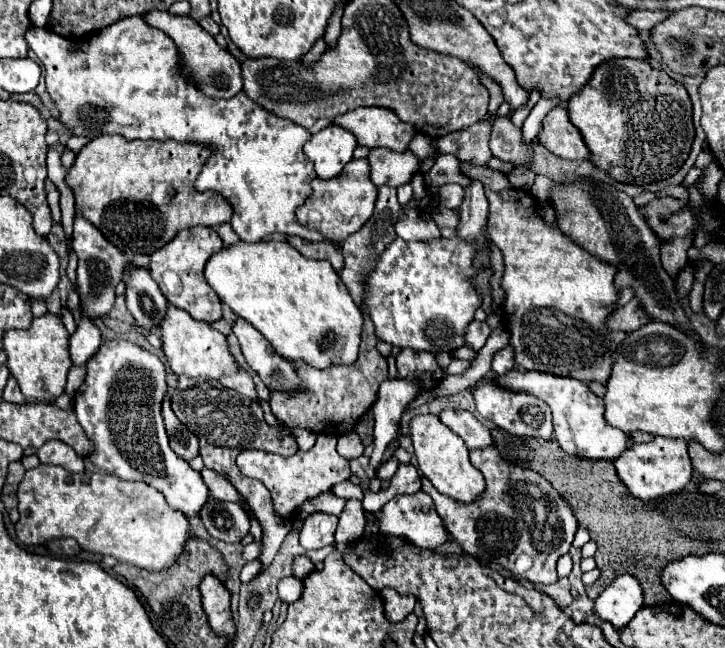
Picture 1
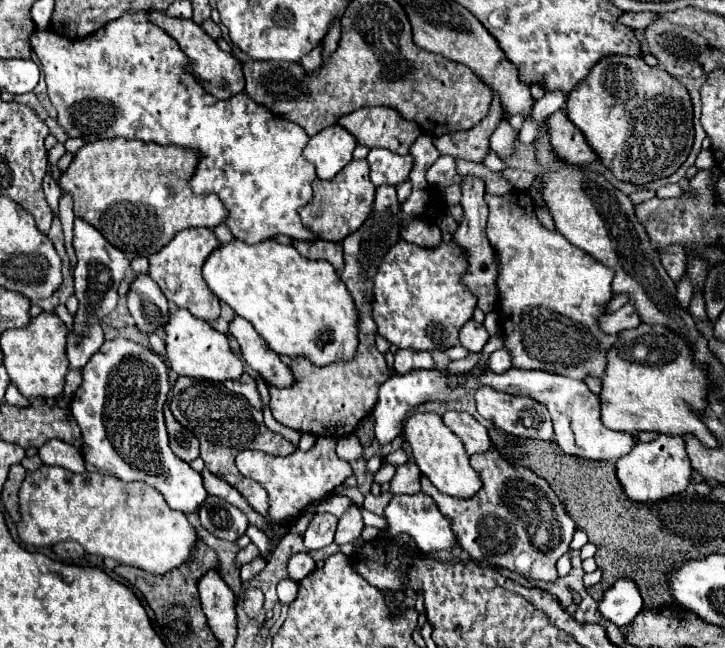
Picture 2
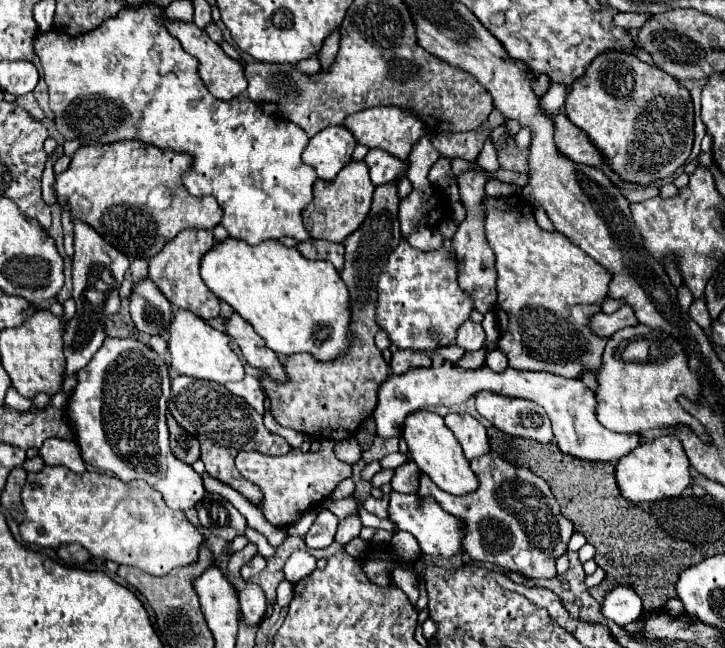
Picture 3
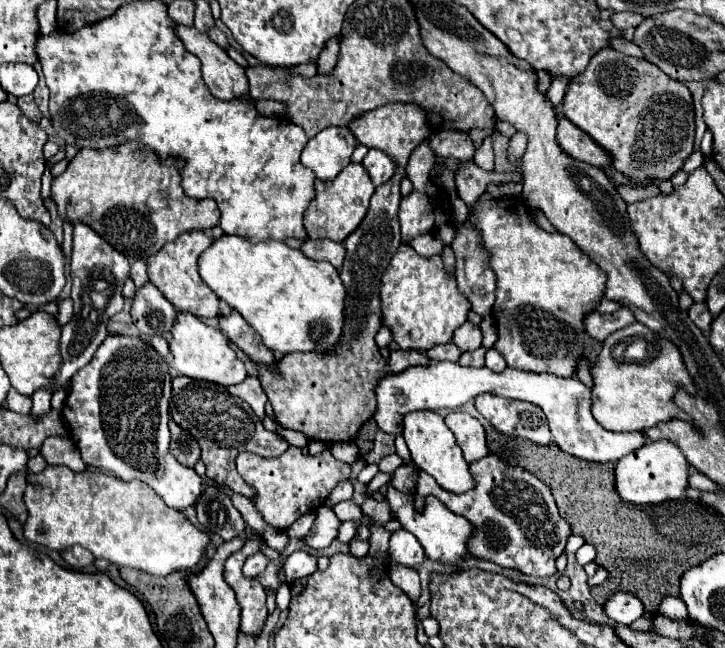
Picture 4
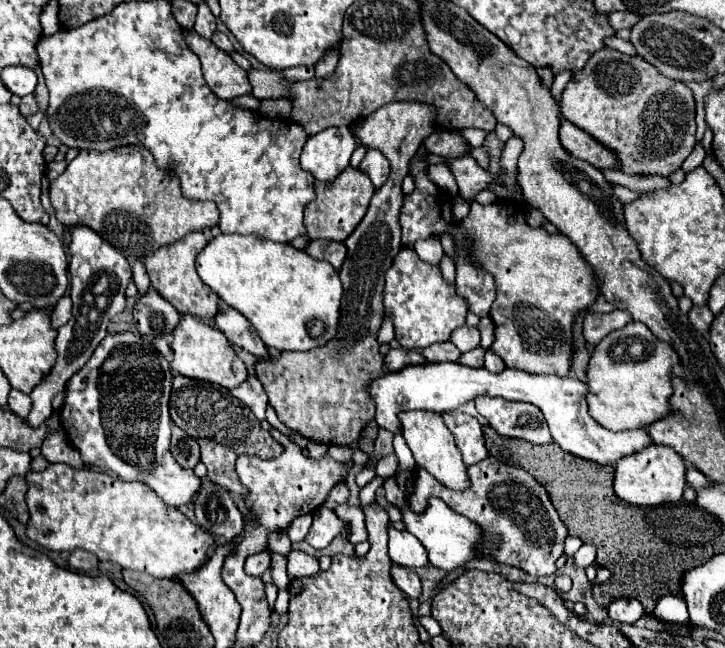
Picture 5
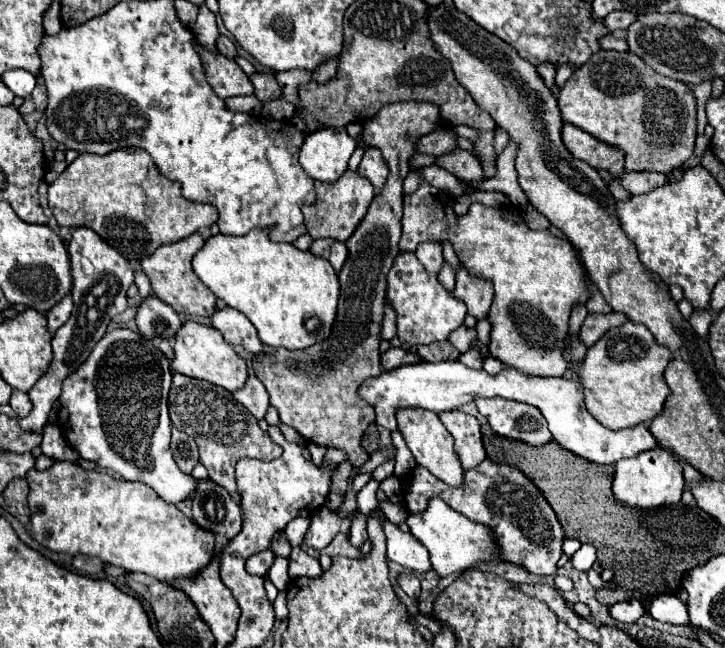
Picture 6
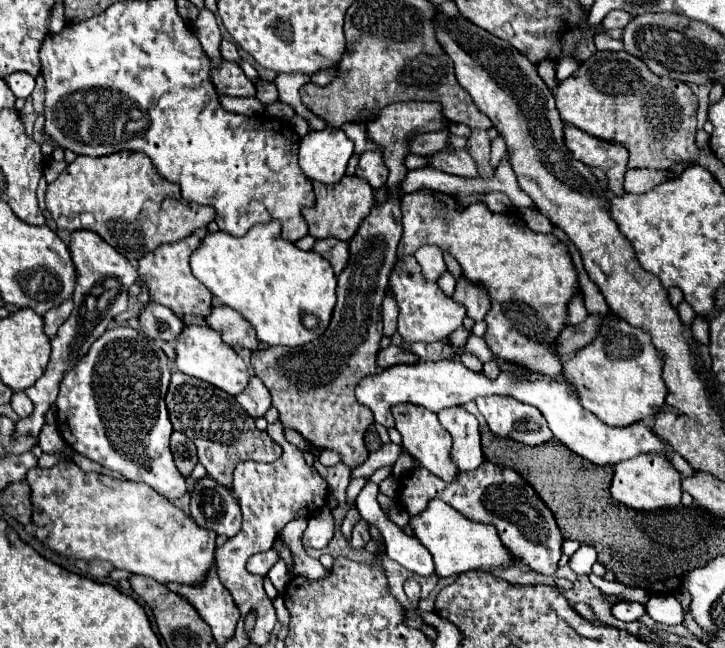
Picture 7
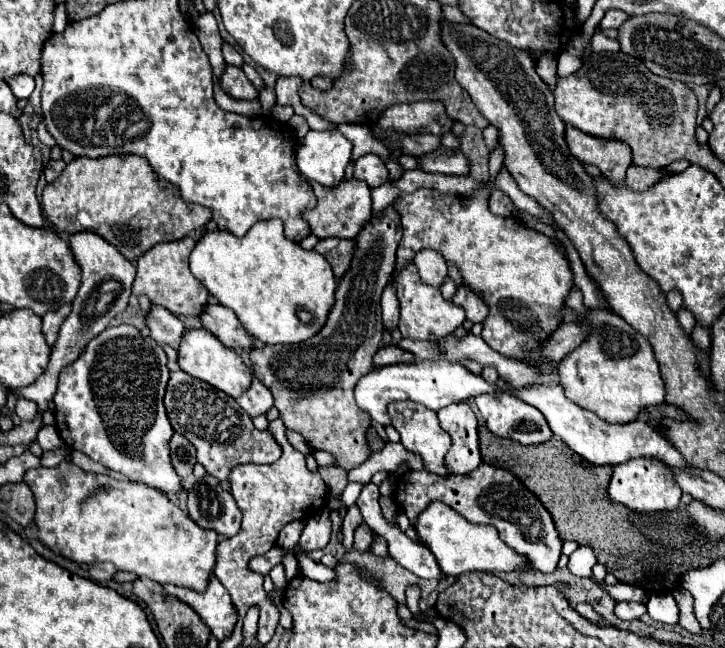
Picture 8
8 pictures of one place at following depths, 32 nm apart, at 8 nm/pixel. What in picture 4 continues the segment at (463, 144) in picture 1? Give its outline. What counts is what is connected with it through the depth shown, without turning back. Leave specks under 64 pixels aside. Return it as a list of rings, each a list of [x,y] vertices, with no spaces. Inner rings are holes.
[[[442,130],[430,136],[430,146],[440,158],[458,158],[458,160],[472,160],[476,146],[472,138],[464,132],[456,130]]]

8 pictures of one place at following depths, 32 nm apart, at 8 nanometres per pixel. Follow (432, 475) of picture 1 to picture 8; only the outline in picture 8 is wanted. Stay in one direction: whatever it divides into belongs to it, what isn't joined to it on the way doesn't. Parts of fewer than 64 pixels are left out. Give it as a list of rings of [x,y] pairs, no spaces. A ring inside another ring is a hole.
[[[396,402],[396,404],[390,404],[388,406],[388,412],[392,416],[392,426],[400,432],[402,436],[402,446],[408,450],[408,452],[414,452],[418,454],[424,462],[426,462],[426,470],[438,474],[438,476],[446,476],[448,478],[448,470],[446,470],[446,464],[444,464],[444,456],[450,448],[450,436],[448,432],[444,432],[440,428],[440,422],[438,422],[438,416],[436,412],[420,406],[420,404],[412,404],[412,402]]]

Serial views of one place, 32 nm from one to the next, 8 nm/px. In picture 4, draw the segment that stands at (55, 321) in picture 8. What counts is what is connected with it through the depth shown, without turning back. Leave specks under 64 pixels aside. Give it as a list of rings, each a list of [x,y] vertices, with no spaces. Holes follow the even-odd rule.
[[[66,298],[66,300],[60,300],[60,312],[58,312],[58,316],[56,316],[56,320],[64,326],[70,318],[72,318],[72,314],[74,314],[74,304],[72,304],[72,300],[70,298]]]

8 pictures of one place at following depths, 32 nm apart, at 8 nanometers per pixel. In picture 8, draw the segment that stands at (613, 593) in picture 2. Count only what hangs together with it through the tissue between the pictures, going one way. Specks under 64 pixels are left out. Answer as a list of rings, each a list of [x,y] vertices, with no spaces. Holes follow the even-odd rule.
[[[618,602],[614,608],[614,614],[620,616],[620,620],[636,620],[642,614],[646,614],[646,606],[640,602]]]

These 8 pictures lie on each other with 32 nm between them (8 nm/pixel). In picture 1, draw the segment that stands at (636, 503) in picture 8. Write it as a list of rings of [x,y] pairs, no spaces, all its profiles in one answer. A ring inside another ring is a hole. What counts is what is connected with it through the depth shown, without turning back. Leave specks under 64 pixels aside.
[[[654,438],[646,444],[630,444],[616,460],[616,472],[620,480],[628,486],[630,494],[640,500],[654,500],[672,492],[680,492],[692,476],[692,464],[688,458],[688,442],[686,440],[668,440]]]

